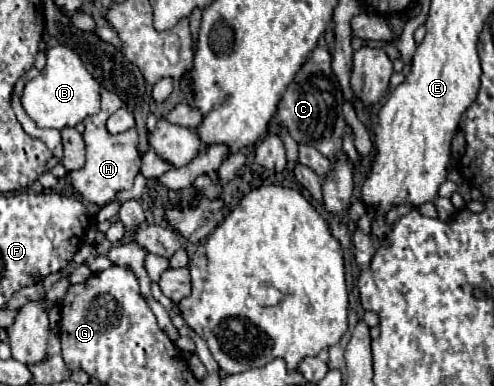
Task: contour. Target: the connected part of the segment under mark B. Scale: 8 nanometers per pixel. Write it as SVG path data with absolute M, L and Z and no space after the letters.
M58 43L48 49L46 67L40 71L40 75L26 85L22 105L38 127L52 127L58 131L64 127L76 127L88 115L100 111L100 83L94 79L94 75L90 75L86 63L70 45Z

